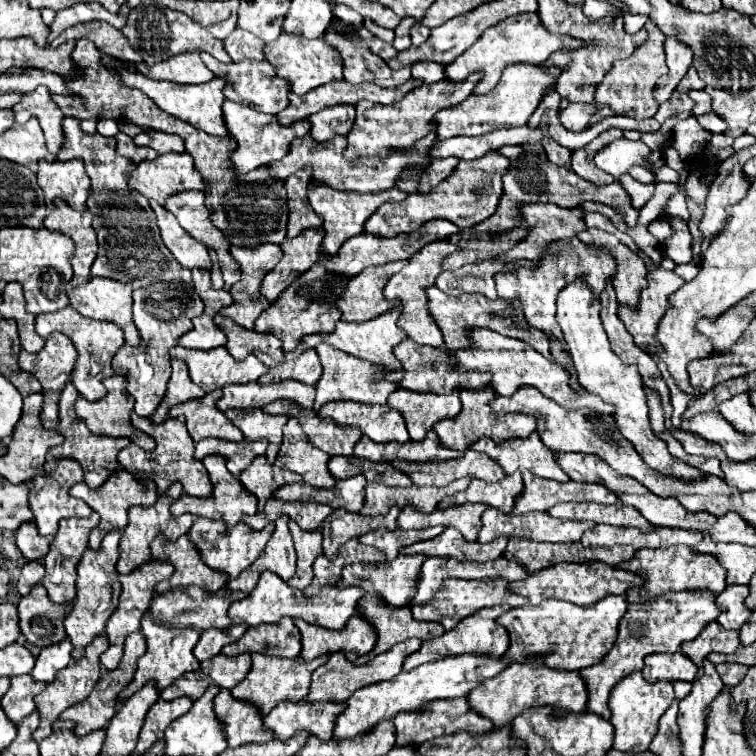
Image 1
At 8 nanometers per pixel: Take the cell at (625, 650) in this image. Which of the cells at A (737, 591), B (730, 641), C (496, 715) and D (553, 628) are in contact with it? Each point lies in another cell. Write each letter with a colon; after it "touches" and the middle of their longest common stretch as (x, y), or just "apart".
A: touches (718, 607)
B: touches (698, 634)
C: touches (585, 688)
D: touches (612, 644)

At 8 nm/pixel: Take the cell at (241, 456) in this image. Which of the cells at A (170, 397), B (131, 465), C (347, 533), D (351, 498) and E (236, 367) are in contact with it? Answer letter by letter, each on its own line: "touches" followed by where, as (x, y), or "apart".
A: apart
B: touches (193, 454)
C: apart
D: apart
E: apart

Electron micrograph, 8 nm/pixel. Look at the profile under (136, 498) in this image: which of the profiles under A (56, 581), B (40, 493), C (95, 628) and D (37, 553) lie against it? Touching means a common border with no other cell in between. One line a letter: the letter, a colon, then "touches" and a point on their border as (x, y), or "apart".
A: touches (94, 528)
B: touches (79, 497)
C: touches (103, 537)
D: apart

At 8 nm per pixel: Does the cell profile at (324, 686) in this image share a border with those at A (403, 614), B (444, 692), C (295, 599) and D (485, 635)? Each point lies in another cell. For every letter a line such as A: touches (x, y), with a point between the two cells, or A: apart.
A: touches (388, 650)
B: touches (373, 683)
C: apart
D: touches (409, 655)

